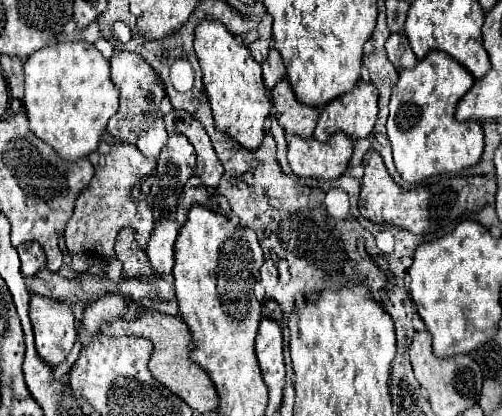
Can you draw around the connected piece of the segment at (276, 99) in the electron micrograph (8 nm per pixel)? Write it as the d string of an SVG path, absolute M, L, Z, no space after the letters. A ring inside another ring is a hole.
M282 79L272 89L272 103L276 109L276 119L284 131L294 133L302 139L312 137L314 127L318 123L318 109L298 103L286 79Z

